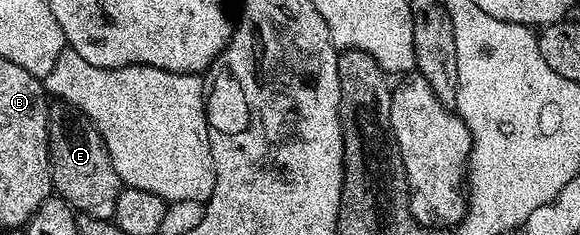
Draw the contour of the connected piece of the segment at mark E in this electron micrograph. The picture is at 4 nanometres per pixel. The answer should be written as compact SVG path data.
M68 104L49 107L49 162L53 166L54 191L74 211L87 218L112 219L123 189L121 177L111 164L111 156L96 126Z

